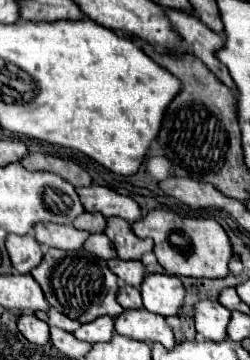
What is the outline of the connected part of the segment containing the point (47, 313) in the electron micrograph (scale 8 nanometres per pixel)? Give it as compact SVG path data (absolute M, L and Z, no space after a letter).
M48 308L48 310L44 310L44 312L38 312L36 316L38 316L40 320L44 320L48 326L58 326L58 328L62 328L62 330L66 330L66 332L74 332L74 330L80 326L80 322L74 322L74 320L58 314L58 310L54 310L54 308Z

